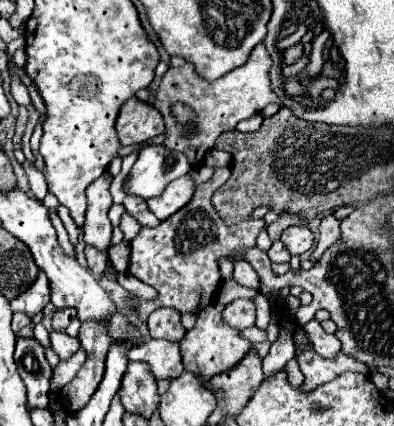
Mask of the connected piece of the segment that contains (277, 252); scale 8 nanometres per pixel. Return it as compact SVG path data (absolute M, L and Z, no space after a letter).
M277 240L271 248L269 248L269 252L267 252L267 256L269 256L269 260L271 262L289 262L289 252L283 252L285 250L285 246Z

